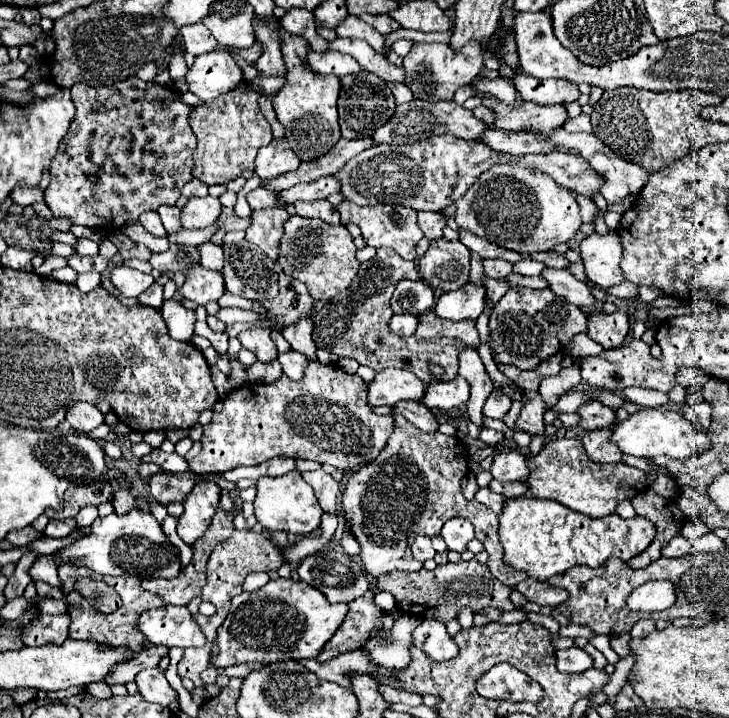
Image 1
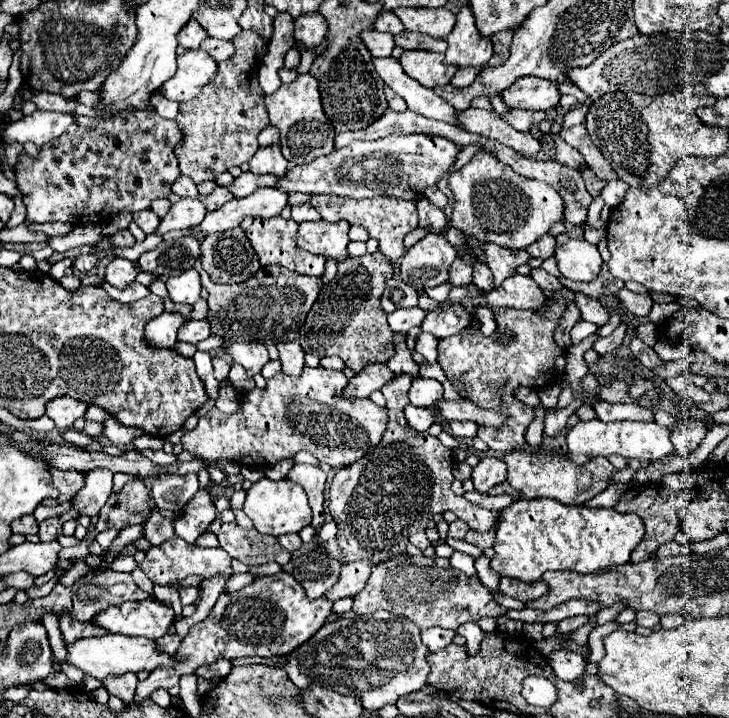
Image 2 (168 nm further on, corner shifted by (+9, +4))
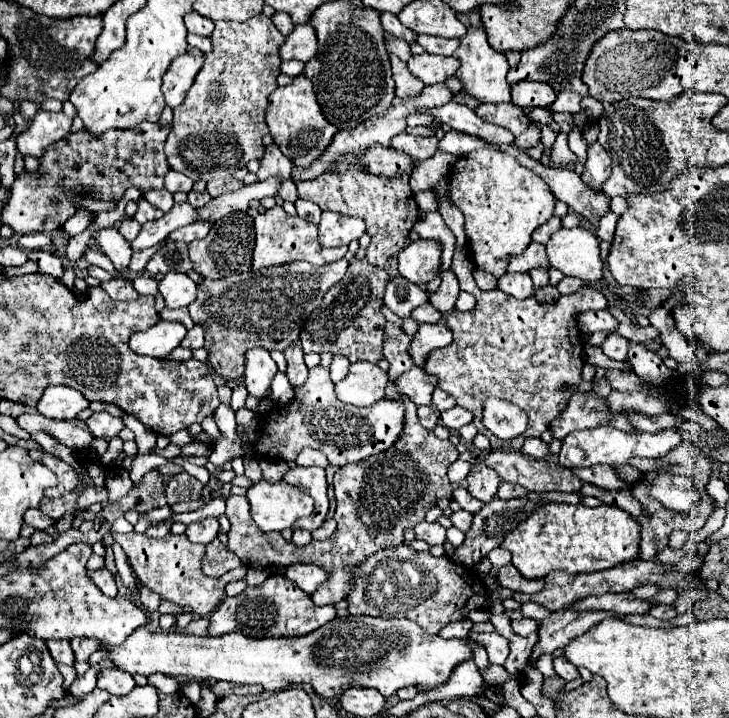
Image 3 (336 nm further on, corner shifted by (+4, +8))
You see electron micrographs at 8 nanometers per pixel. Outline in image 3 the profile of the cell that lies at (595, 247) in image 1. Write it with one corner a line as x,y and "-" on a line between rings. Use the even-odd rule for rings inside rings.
582,227
556,231
546,243
546,255
550,265
564,275
578,277
584,283
602,279
598,237

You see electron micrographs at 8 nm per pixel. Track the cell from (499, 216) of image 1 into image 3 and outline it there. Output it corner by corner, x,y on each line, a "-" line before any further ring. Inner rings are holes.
478,149
460,157
450,171
450,191
464,213
464,231
476,269
502,277
510,255
522,253
532,241
532,231
554,215
556,197
550,187
512,157
492,149

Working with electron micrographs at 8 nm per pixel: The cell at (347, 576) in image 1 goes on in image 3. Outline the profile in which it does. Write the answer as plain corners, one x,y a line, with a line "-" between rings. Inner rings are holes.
294,563
294,565
286,567
286,577
290,581
294,581
304,593
312,595
316,591
316,587
320,587
322,583
328,581
328,571
314,563

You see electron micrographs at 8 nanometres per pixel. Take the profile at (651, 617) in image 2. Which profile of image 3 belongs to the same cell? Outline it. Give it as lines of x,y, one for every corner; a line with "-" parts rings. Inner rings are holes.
658,605
658,607
650,609
650,615
658,617
658,619
674,619
676,611
674,611
672,605

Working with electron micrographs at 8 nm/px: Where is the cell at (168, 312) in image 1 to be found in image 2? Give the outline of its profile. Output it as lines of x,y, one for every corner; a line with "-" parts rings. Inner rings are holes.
161,313
145,325
145,341
155,349
173,349
177,343
177,329
185,323
179,313

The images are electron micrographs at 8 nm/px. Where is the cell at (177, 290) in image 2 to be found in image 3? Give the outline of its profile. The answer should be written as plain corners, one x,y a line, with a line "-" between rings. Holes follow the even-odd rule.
168,273
160,281
160,293
166,299
166,307
186,307
196,299
196,283
184,273

